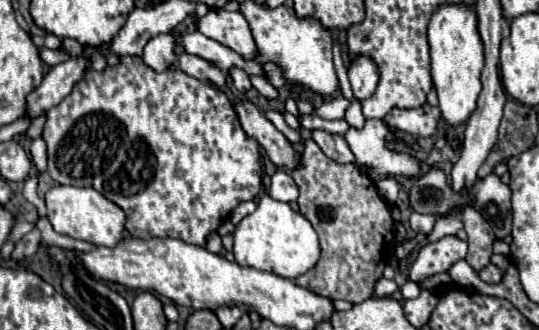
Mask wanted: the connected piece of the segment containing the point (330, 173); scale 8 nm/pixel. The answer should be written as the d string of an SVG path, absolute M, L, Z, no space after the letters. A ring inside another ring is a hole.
M314 140L302 142L304 150L300 154L298 166L288 170L288 174L294 178L300 196L298 196L298 212L308 218L312 228L316 230L320 238L320 260L318 264L304 274L304 288L312 290L314 294L320 294L330 300L348 300L352 304L362 302L366 298L372 298L372 288L378 278L382 278L382 270L390 260L392 248L394 248L394 220L390 216L390 206L380 198L376 184L360 170L356 164L338 164L332 162Z

